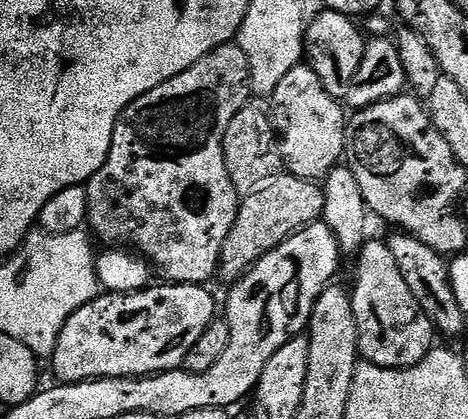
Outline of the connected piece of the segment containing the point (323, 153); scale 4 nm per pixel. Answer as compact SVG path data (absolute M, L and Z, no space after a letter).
M300 62L282 78L269 97L269 111L273 117L283 166L290 175L319 182L334 168L340 167L345 156L343 147L348 117L343 116L344 105L336 97L330 96L325 86L321 86L321 78L317 78L310 64Z

